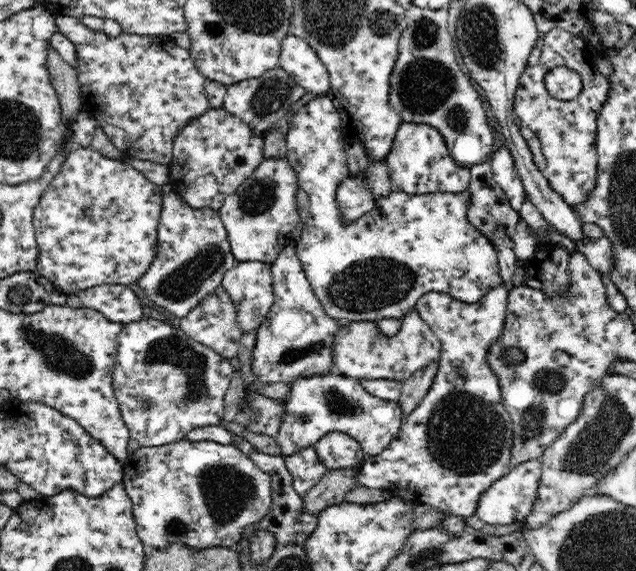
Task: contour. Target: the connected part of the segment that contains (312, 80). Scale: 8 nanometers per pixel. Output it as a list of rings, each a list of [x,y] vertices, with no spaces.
[[[289,34],[281,44],[277,65],[292,75],[306,93],[328,95],[330,76],[317,53],[306,41]]]

